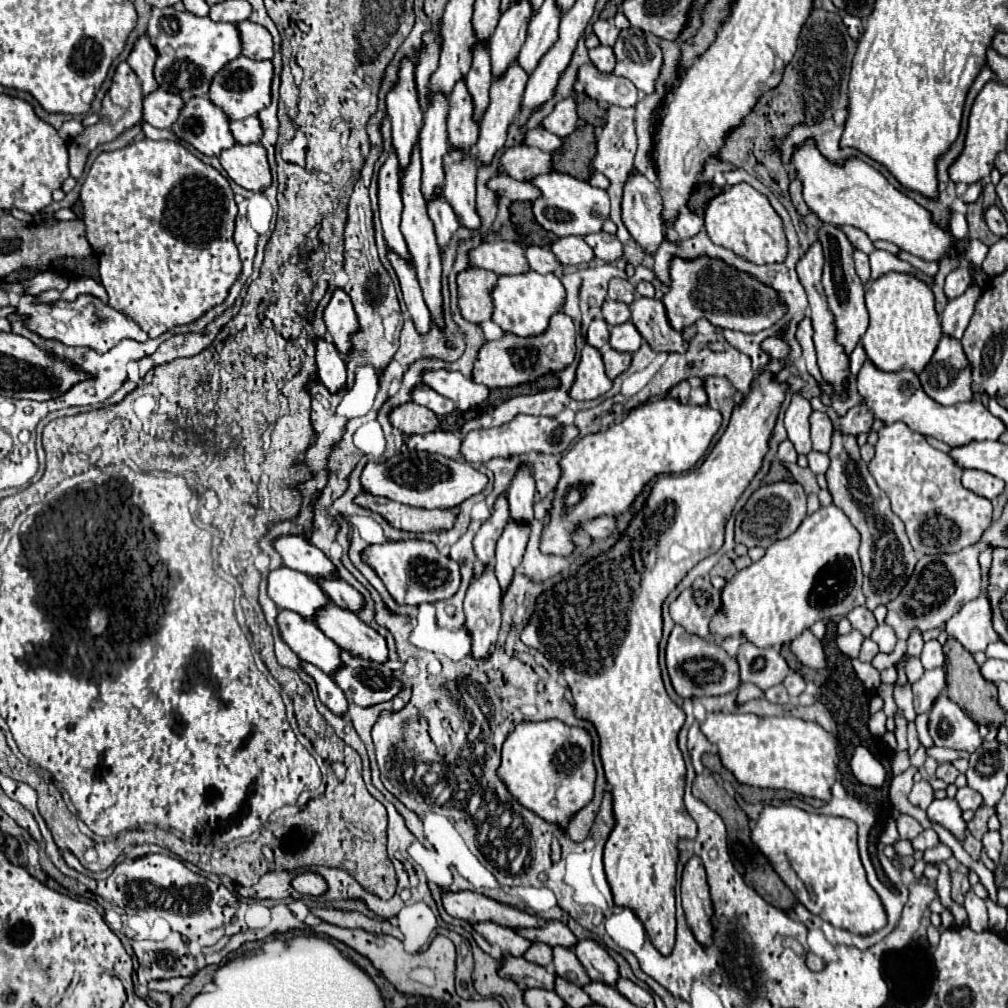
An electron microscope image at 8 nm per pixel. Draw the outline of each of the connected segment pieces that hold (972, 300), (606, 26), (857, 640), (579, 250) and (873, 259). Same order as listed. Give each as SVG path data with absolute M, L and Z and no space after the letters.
M970 284L962 296L948 302L948 306L942 314L942 332L944 334L962 338L962 334L974 314L974 306L976 306L978 298L982 296L982 292L984 292L984 286Z
M598 20L598 22L594 24L594 34L600 38L600 44L604 44L604 46L614 46L616 40L618 40L620 30L618 30L612 22L608 22L608 20Z
M852 630L848 636L838 636L838 648L842 654L850 656L850 658L856 658L858 652L860 652L860 646L862 646L862 640L864 636L858 632L858 630Z
M568 236L568 238L560 238L558 242L552 244L552 252L556 254L556 258L568 266L568 264L586 264L594 258L594 250L584 242L582 236Z
M874 250L870 254L870 266L872 266L872 280L878 280L880 276L884 276L888 272L906 272L906 274L912 274L918 280L926 282L928 286L934 284L934 278L932 276L916 270L912 264L908 264L908 262L900 260L898 256L894 256L890 252L884 252L884 250Z

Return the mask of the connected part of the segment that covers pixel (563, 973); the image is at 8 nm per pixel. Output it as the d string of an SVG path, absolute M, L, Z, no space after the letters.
M560 946L554 948L554 970L560 978L576 984L576 986L586 986L590 982L586 970L582 968L580 960L576 958L576 954L572 950L564 950Z

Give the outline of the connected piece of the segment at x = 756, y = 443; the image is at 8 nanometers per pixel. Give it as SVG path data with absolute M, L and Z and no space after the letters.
M764 368L756 380L750 386L750 392L744 396L744 400L734 408L730 424L726 428L726 432L722 434L722 438L716 442L716 446L712 448L712 452L706 456L706 460L702 462L702 466L698 470L690 470L686 474L670 474L670 476L658 476L642 510L636 512L628 524L628 528L622 532L622 536L616 540L616 544L608 550L608 552L600 552L596 558L584 562L576 574L572 574L570 578L554 584L552 588L548 588L546 592L542 592L536 598L536 608L530 616L530 622L526 624L526 628L522 630L522 642L530 648L536 648L538 652L542 652L550 662L556 660L558 668L562 670L566 684L574 696L574 710L576 710L576 718L584 718L590 720L600 736L600 756L602 756L602 764L604 764L604 772L606 772L606 780L612 788L612 796L614 796L614 818L616 818L616 828L612 830L606 846L604 846L604 868L606 868L606 876L614 894L614 902L630 908L636 912L636 916L642 920L648 936L652 938L652 944L662 952L662 954L670 954L674 948L674 936L676 936L676 918L674 918L674 886L676 886L676 862L678 862L678 852L676 852L676 842L682 836L694 838L696 836L696 822L692 820L692 816L686 812L684 806L684 780L686 780L686 768L684 768L684 758L682 752L678 748L678 732L684 726L686 714L682 708L678 708L670 696L666 694L664 682L662 682L662 670L658 664L658 646L662 640L662 604L668 598L668 594L684 580L684 576L706 556L716 554L722 544L724 544L724 526L726 520L730 518L738 498L742 496L742 492L748 488L750 480L758 474L758 470L762 468L764 456L768 452L768 440L772 436L778 412L780 412L780 404L784 402L784 394L790 388L786 382L778 382L778 372L772 372L770 368Z

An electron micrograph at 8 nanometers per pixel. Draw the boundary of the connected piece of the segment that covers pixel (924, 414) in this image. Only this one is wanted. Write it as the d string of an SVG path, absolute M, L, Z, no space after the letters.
M866 360L866 364L862 366L862 370L858 374L858 392L864 396L864 402L870 404L874 418L880 418L884 424L892 424L892 422L900 420L908 428L912 428L924 436L928 434L936 440L942 440L942 442L950 444L952 448L966 446L972 440L998 440L1006 432L1004 422L1000 418L992 416L980 400L944 406L944 404L938 404L936 400L928 398L924 394L924 390L920 390L918 376L912 374L910 370L900 370L896 374L884 374L882 370L876 370L876 366L872 366L872 362Z

